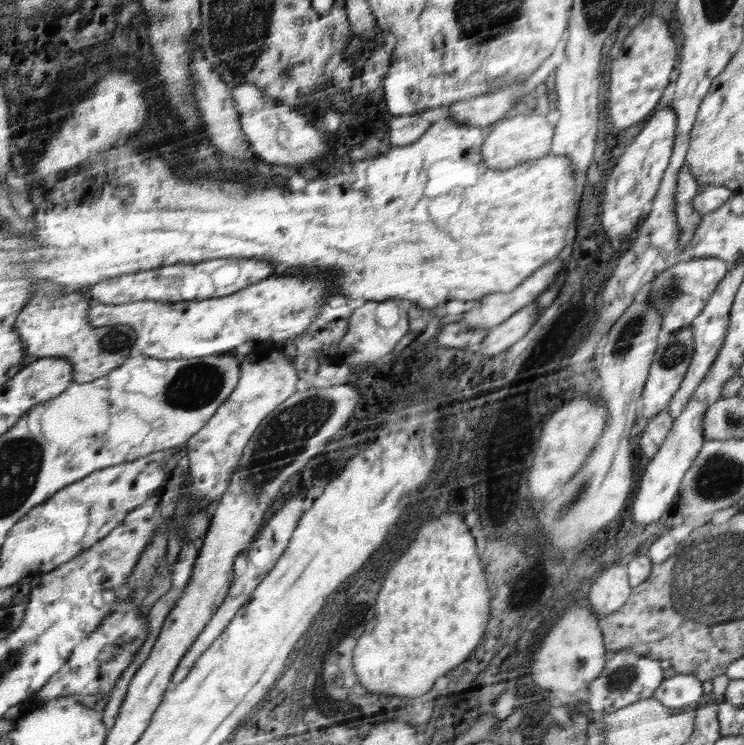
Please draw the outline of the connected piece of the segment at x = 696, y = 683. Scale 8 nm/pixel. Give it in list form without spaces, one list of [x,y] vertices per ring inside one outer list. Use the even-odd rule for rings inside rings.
[[[678,674],[667,678],[653,695],[664,706],[684,709],[698,702],[702,695],[702,681],[691,674]]]

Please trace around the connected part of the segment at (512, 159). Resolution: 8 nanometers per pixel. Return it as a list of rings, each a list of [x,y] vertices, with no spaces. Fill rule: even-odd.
[[[514,114],[507,115],[506,119],[499,120],[490,126],[492,132],[484,141],[482,148],[484,162],[488,162],[492,170],[508,170],[522,164],[524,160],[544,158],[546,154],[552,154],[550,148],[552,148],[552,141],[555,140],[555,130],[552,122],[544,118],[544,114],[528,114],[528,116],[516,116],[516,118],[510,118],[510,116]]]

